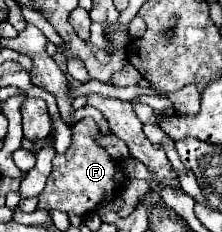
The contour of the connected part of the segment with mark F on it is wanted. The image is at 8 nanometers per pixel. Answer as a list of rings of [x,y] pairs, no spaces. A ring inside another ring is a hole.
[[[82,119],[72,129],[72,145],[64,155],[56,155],[52,161],[52,173],[48,177],[48,183],[44,191],[38,197],[38,209],[60,209],[66,213],[76,215],[88,215],[94,211],[94,207],[104,199],[114,195],[114,191],[120,189],[120,181],[124,179],[124,173],[120,165],[102,149],[96,145],[94,137],[98,135],[98,125],[94,119]]]

